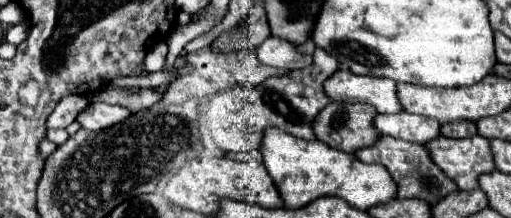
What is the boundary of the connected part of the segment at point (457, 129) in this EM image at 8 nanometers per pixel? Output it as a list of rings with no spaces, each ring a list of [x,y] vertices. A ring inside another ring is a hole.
[[[454,120],[450,124],[442,124],[440,134],[446,138],[470,138],[476,136],[476,124],[470,120]]]

